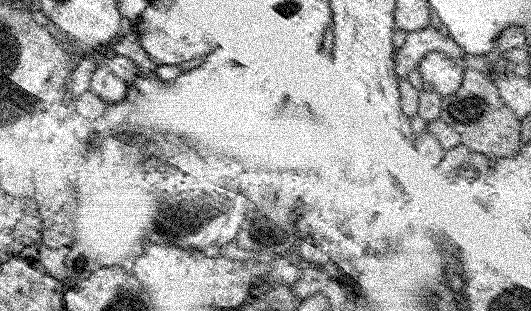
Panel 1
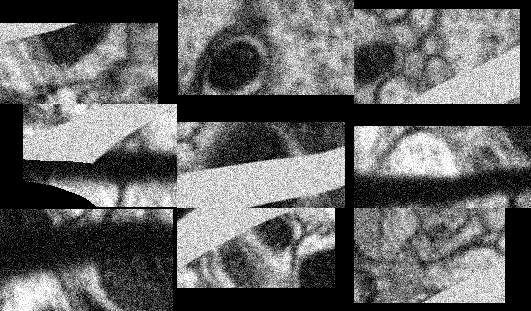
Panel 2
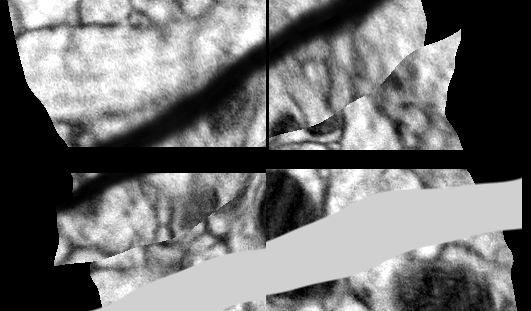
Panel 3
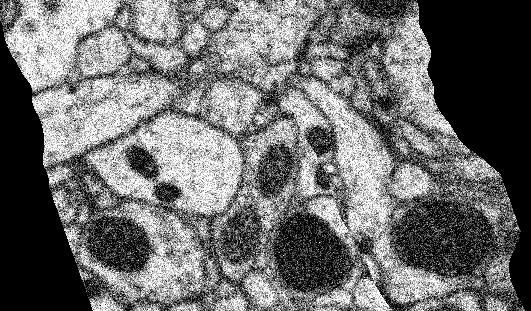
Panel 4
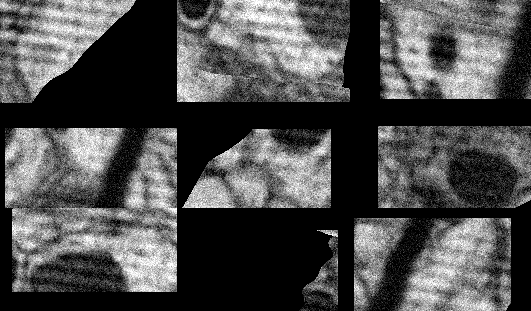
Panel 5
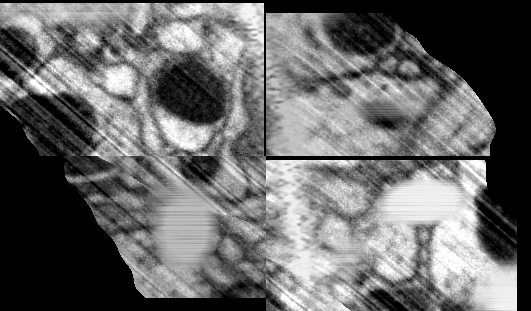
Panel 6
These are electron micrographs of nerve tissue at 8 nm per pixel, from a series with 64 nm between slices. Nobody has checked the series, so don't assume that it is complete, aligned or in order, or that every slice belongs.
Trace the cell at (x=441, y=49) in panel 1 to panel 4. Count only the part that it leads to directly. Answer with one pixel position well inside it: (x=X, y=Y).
(x=169, y=57)

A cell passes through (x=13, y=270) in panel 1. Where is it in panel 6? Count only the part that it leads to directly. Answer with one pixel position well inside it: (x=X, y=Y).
(x=11, y=53)

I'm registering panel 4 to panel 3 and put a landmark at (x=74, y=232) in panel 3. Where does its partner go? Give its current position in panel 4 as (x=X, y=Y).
(x=126, y=285)

